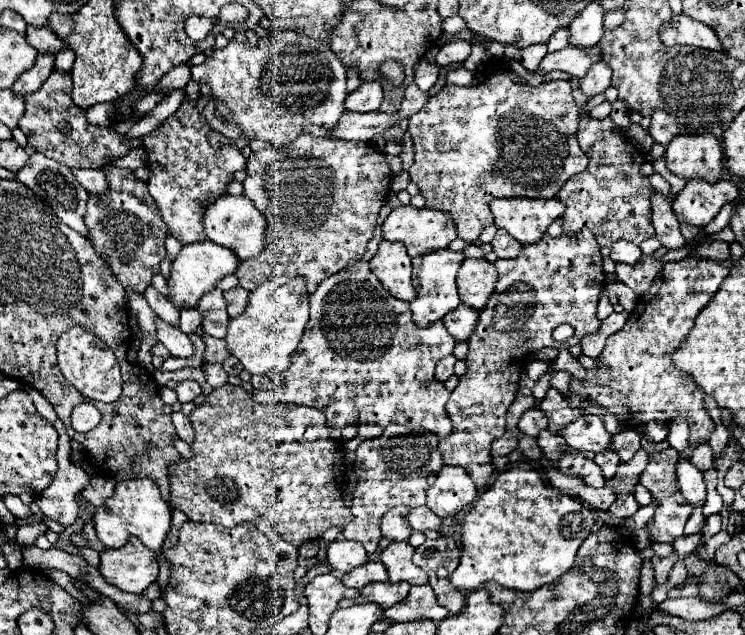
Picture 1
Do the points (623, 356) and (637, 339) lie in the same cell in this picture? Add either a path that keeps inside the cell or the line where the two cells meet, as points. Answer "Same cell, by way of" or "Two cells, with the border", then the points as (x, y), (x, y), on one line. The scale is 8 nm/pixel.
Same cell, by way of (621, 350)

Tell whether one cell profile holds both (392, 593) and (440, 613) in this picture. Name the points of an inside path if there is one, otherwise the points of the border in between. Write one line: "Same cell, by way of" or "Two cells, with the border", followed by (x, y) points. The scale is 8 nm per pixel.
Two cells, with the border (383, 609), (394, 607), (394, 604), (401, 603), (402, 600), (405, 600), (406, 596), (408, 595), (408, 592), (410, 591), (411, 586)

